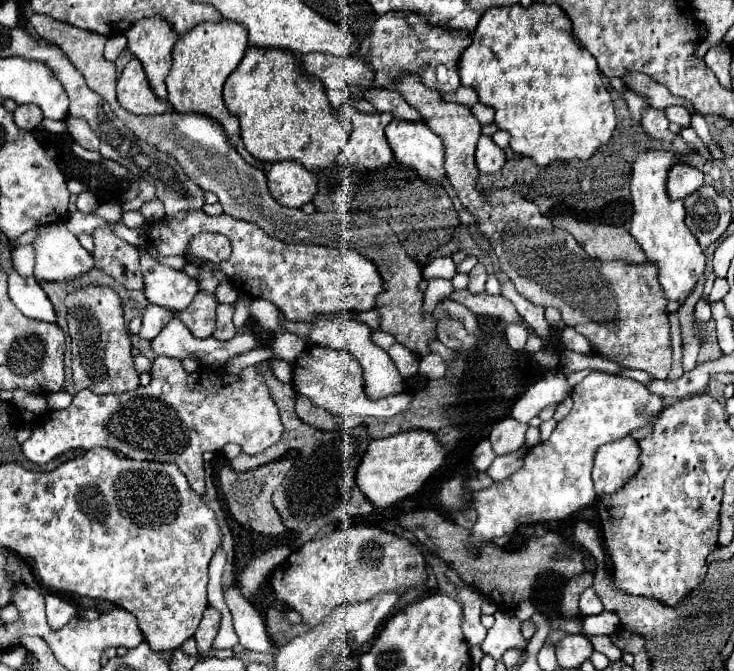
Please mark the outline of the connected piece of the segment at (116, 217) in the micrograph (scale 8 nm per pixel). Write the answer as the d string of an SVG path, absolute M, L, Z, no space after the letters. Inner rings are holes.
M108 202L103 203L99 208L94 212L95 215L105 219L106 221L119 221L122 215L121 204Z

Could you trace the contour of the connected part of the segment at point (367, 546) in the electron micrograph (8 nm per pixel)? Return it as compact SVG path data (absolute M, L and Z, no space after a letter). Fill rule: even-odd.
M352 525L342 531L332 531L320 539L312 539L304 543L294 555L274 571L272 575L272 589L276 597L290 609L302 615L302 623L308 627L316 627L336 605L342 603L364 603L372 599L380 591L394 591L406 593L412 587L422 585L426 579L424 571L424 557L422 553L404 537L388 533L380 527L372 525Z

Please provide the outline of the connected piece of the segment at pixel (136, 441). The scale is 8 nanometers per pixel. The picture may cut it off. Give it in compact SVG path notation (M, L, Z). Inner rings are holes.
M160 355L154 359L152 381L148 387L138 387L132 393L122 395L94 395L84 389L74 395L70 407L62 411L48 411L34 421L32 435L22 443L22 451L32 463L48 463L54 457L72 451L72 449L94 449L104 447L116 451L128 459L136 461L172 461L186 473L192 489L204 493L204 475L202 475L202 455L204 451L220 451L226 443L238 443L244 453L260 453L272 447L282 437L282 421L278 407L270 395L268 385L262 379L262 373L256 365L242 369L238 375L228 375L222 369L204 367L194 373L186 373L180 359Z

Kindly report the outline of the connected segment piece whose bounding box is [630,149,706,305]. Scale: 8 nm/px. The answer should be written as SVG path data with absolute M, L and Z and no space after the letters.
M636 151L636 161L630 177L630 191L632 191L632 227L630 233L636 243L646 253L648 261L658 267L658 281L668 301L684 301L692 295L696 283L704 275L706 257L702 247L698 245L696 237L684 225L684 203L670 201L666 193L666 177L674 163L674 155L670 151Z

